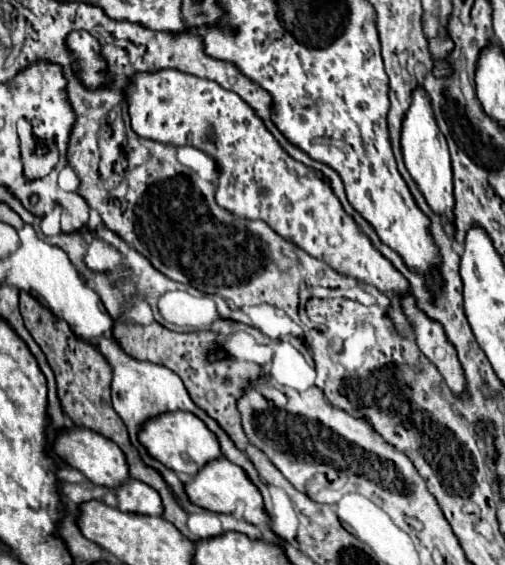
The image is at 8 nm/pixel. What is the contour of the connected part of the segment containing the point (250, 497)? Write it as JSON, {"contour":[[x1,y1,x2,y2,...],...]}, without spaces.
{"contour":[[217,458,217,460,207,462,195,476,191,476,183,482,183,488,185,488,191,504,201,506,209,512,231,514,235,508,243,508,247,522,251,522,255,526,263,526,269,522,269,516,265,514,263,498,261,498,259,490,255,490,255,486,251,486,251,482,243,474,243,470,239,470,239,466,227,462,227,458]]}

